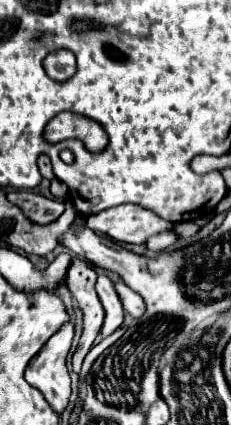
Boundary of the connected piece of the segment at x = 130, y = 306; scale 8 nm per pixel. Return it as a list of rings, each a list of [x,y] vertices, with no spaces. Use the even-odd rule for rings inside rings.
[[[122,281],[116,283],[116,291],[118,291],[120,299],[122,299],[122,305],[124,305],[126,313],[130,313],[134,319],[140,319],[140,315],[144,315],[144,311],[146,311],[144,299],[136,291],[128,289]]]

